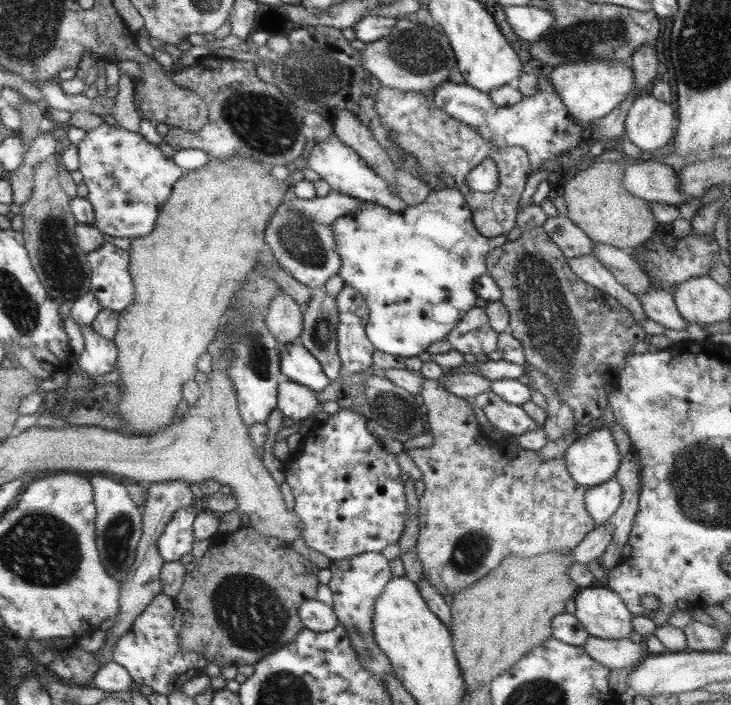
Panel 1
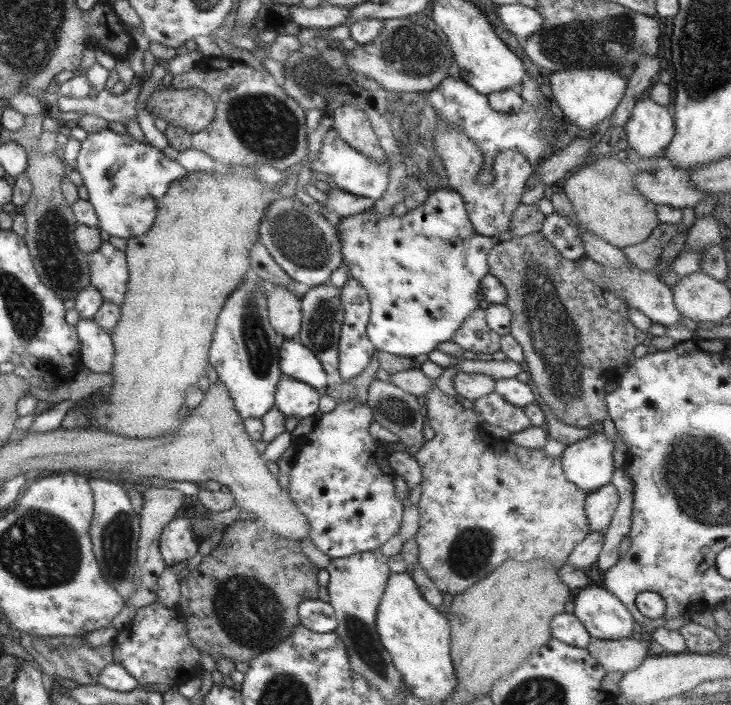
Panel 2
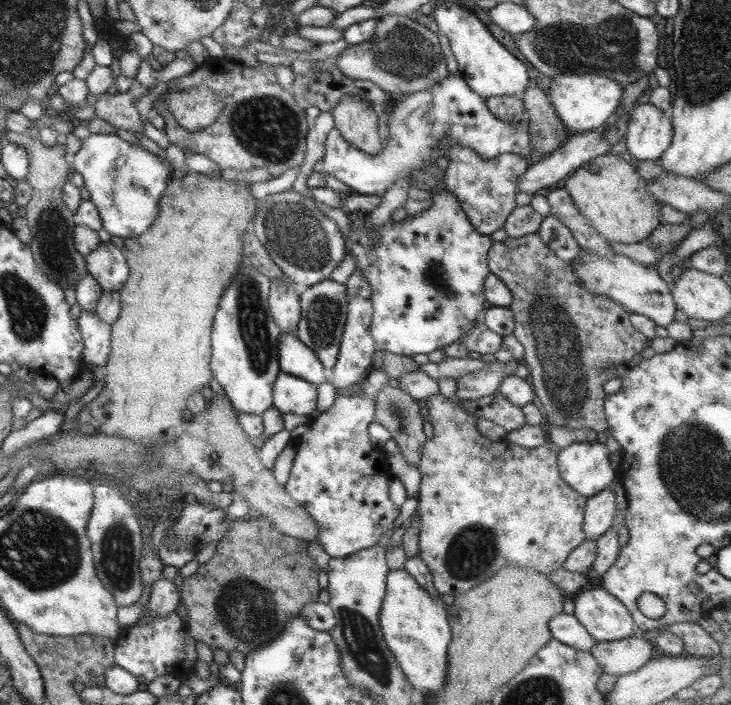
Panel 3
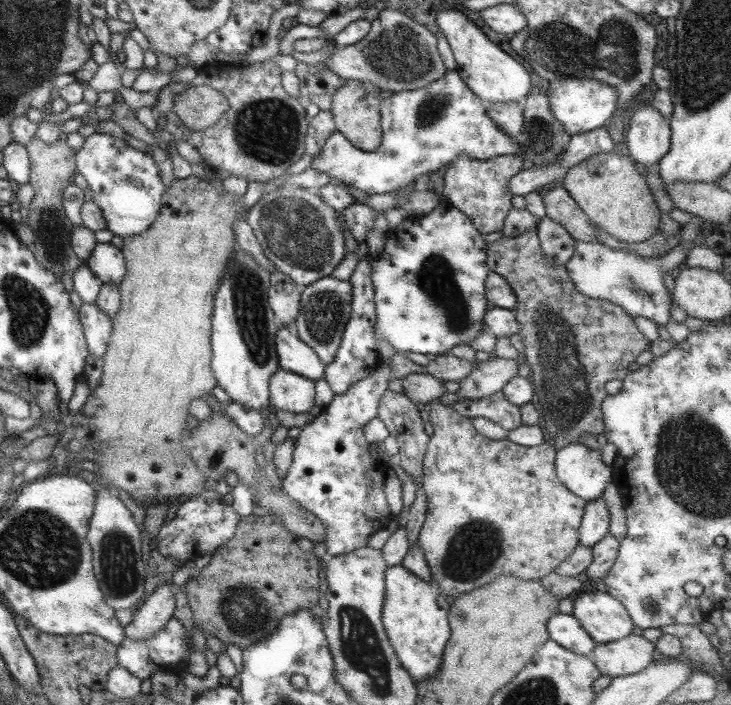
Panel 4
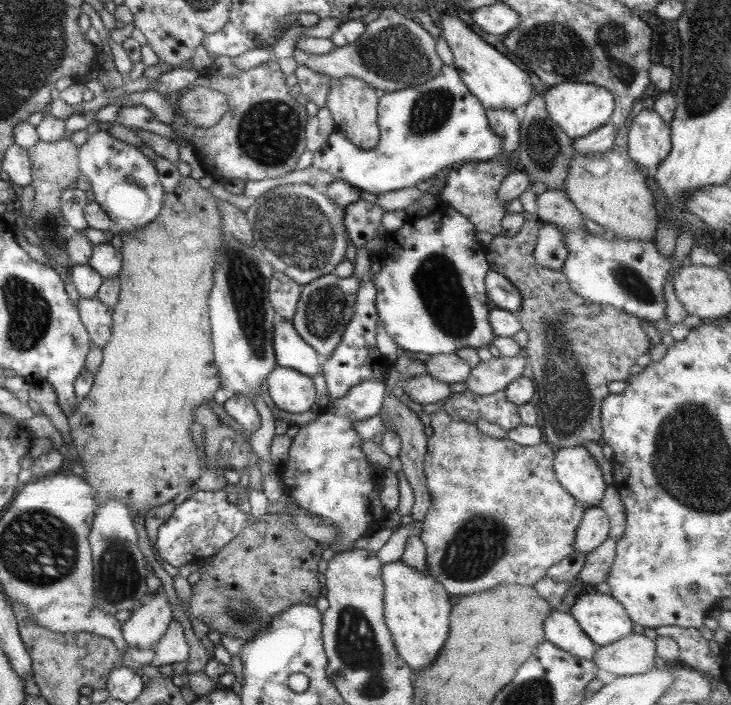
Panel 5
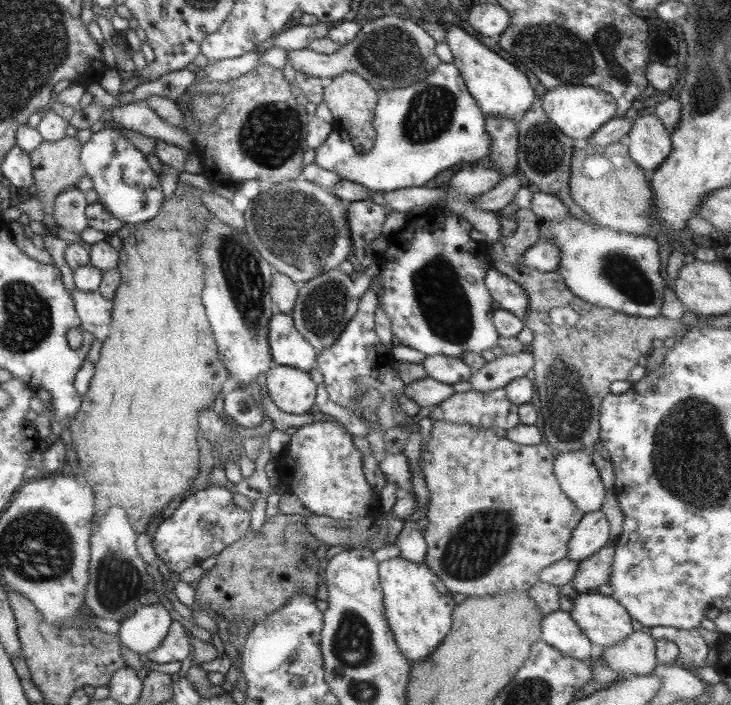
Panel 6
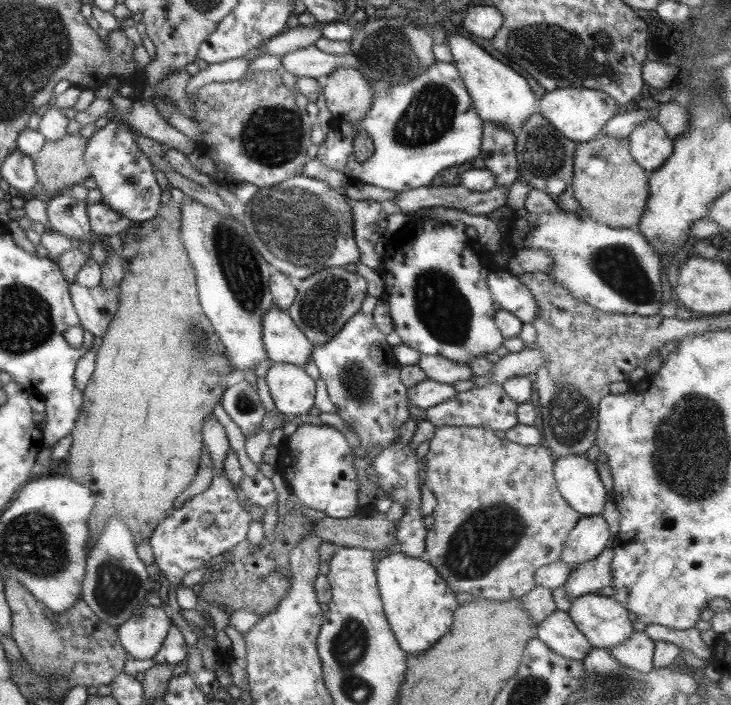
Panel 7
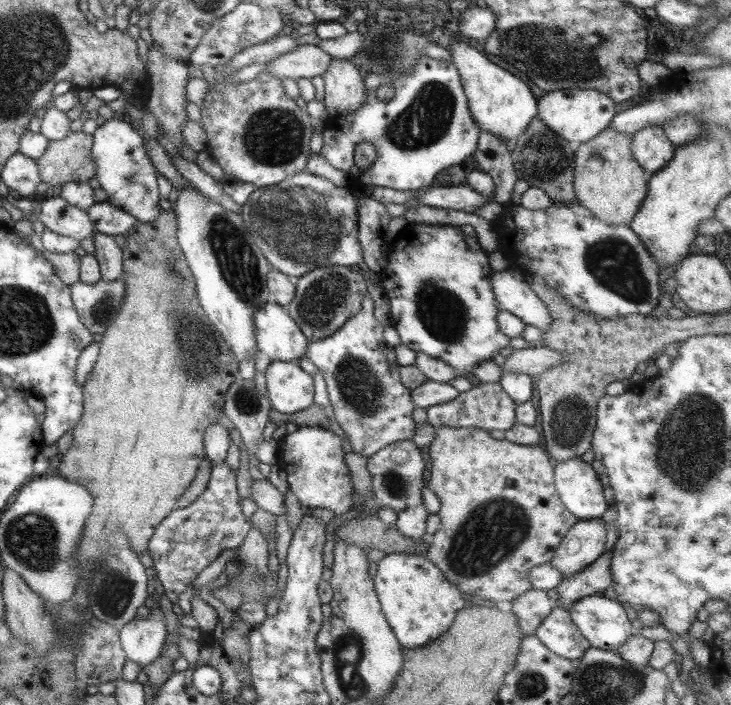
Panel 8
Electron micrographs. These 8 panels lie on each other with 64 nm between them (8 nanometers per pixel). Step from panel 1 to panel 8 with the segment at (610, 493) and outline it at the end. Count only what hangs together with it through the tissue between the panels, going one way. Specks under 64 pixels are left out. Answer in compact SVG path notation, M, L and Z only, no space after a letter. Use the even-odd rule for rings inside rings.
M600 518L578 520L563 536L550 564L562 576L572 576L592 564L603 553L603 544L605 525Z

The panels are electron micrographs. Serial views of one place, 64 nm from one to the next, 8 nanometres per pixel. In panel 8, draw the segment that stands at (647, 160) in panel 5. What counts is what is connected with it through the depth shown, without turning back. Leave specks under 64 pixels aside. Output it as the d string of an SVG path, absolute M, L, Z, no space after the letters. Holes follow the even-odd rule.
M660 127L641 128L631 136L631 155L646 173L651 175L663 169L673 157L674 147Z

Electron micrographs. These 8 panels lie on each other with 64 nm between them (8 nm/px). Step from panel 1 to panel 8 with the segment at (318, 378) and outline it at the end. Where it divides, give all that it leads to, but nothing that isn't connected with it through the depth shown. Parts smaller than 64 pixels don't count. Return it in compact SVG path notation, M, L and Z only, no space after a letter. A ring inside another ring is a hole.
M268 300L259 306L259 310L253 314L253 333L255 333L255 347L271 361L294 362L302 358L307 348L308 340L297 328L297 325L289 315L285 307Z

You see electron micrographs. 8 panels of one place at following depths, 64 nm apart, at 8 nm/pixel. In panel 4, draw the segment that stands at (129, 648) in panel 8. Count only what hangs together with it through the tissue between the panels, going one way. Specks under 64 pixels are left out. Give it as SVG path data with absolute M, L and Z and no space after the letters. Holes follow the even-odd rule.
M167 583L157 586L133 611L132 621L123 627L124 637L130 640L150 638L172 618L174 604L173 588Z

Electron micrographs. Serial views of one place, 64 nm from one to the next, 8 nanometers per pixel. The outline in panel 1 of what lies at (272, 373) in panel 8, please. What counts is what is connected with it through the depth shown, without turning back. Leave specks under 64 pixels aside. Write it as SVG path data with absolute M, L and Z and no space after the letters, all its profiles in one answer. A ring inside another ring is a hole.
M284 378L280 379L276 389L276 407L284 417L304 420L317 407L316 393L306 386Z

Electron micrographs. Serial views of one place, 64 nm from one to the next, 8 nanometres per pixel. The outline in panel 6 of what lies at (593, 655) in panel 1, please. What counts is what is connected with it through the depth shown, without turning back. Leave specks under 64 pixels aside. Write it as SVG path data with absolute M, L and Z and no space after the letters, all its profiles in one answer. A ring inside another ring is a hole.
M632 632L618 644L605 647L600 654L601 660L613 672L621 672L624 676L648 675L656 665L654 642L645 632Z

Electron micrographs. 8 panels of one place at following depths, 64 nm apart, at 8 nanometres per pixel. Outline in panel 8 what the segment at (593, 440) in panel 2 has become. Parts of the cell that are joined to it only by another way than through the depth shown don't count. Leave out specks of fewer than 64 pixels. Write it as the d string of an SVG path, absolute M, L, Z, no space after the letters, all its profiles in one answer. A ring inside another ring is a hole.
M580 458L554 463L553 484L563 506L577 520L599 519L608 508L597 473Z

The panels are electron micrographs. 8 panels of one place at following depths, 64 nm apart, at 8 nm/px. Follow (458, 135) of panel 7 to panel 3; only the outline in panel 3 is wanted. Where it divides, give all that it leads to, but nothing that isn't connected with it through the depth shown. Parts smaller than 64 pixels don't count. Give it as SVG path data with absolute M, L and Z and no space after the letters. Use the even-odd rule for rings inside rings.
M448 74L439 82L427 89L410 93L404 100L399 100L391 105L386 123L389 141L382 146L382 150L376 156L368 156L353 146L348 145L347 140L339 135L333 128L324 142L323 157L315 162L312 171L334 176L341 184L352 189L356 194L367 196L381 196L389 185L397 177L408 177L411 170L420 170L423 164L430 164L434 157L444 156L446 148L452 144L471 148L482 160L494 159L503 154L517 154L529 159L532 154L528 133L528 114L522 114L522 120L518 124L508 124L496 118L486 108L485 100L476 96L458 74Z

